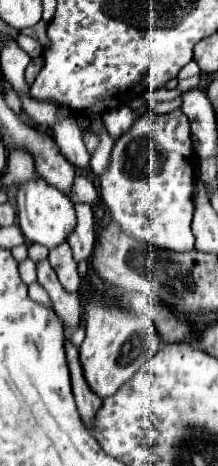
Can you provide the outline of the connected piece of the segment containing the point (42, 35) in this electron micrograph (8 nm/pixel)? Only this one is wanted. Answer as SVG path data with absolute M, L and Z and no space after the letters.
M39 21L39 25L35 25L35 27L31 27L31 29L25 29L25 31L21 31L23 35L29 35L29 37L33 37L33 39L37 39L39 43L41 43L41 47L43 49L47 49L49 47L49 37L47 37L47 23L45 21Z

